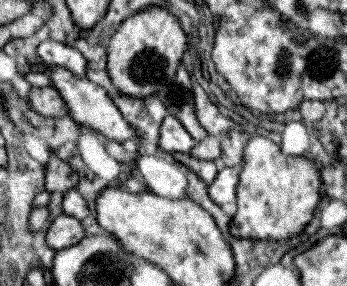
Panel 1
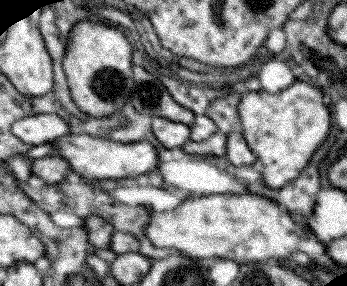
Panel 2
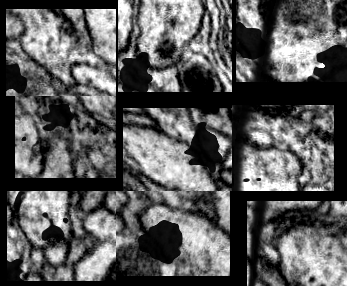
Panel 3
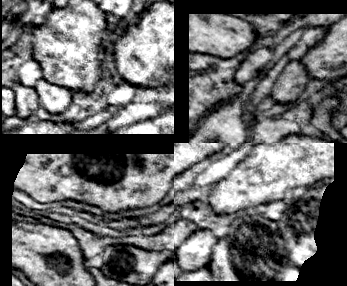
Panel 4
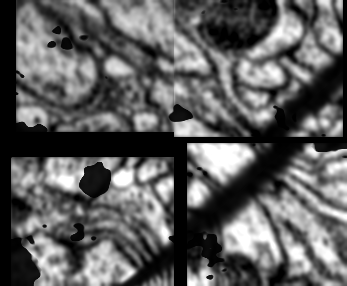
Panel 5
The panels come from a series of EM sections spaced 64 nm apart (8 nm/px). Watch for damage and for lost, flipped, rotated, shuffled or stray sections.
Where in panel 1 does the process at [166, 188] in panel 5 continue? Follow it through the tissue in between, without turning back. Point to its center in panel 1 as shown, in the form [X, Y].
[208, 150]

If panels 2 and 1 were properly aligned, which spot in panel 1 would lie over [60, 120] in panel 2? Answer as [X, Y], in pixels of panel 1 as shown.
[88, 65]

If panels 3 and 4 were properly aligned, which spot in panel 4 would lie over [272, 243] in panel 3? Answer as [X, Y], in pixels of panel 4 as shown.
[128, 85]

